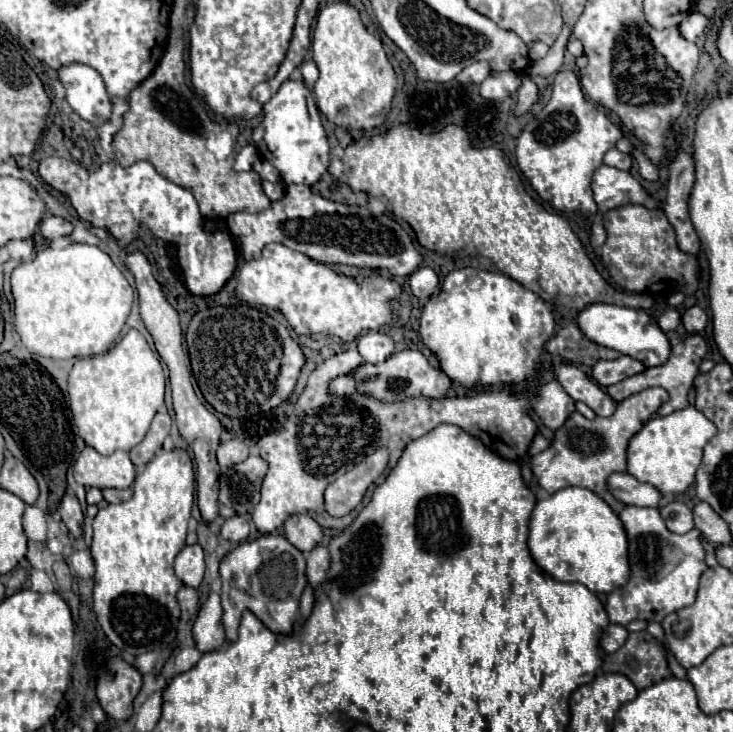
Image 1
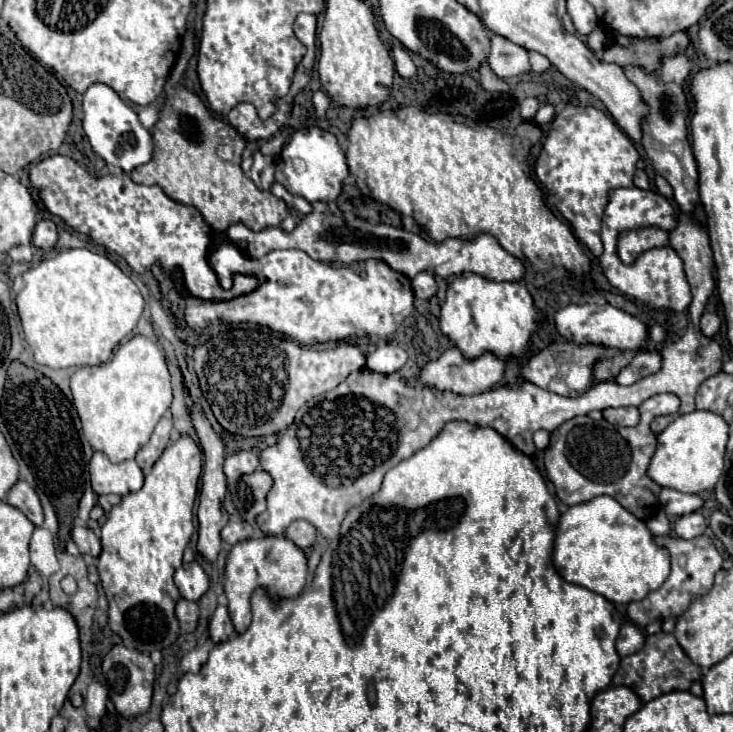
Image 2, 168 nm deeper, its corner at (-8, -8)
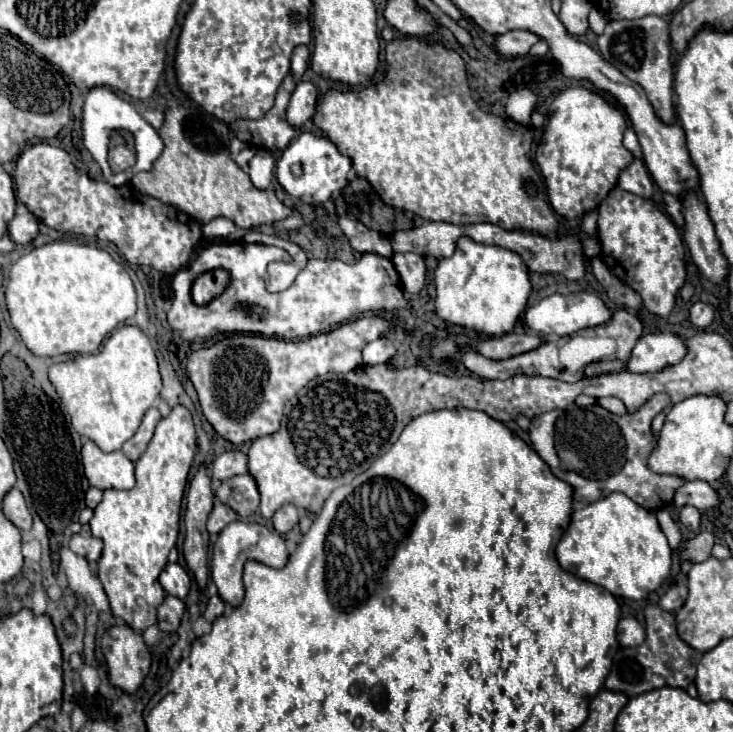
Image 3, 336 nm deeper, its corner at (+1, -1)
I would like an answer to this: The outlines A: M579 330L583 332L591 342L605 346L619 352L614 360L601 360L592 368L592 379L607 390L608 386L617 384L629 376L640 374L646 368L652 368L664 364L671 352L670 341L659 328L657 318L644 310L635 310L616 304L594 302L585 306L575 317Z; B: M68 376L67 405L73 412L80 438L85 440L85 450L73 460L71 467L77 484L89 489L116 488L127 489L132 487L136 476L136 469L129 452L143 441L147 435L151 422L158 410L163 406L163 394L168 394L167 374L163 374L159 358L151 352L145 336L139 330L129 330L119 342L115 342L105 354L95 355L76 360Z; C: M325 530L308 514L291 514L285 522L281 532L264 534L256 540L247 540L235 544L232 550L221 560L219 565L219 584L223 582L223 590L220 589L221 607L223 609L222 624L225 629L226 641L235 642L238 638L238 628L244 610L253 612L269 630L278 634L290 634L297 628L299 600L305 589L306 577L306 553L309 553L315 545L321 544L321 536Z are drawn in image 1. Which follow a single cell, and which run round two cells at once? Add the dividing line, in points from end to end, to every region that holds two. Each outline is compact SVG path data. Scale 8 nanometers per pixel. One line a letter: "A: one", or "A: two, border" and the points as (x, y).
A: two, border (619, 355), (630, 355), (638, 359), (646, 367)
B: two, border (87, 446), (90, 445), (102, 454), (109, 454), (116, 449), (122, 450)
C: two, border (281, 531), (292, 543), (304, 554)

